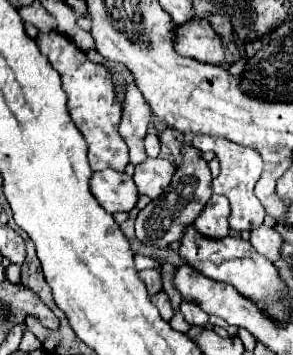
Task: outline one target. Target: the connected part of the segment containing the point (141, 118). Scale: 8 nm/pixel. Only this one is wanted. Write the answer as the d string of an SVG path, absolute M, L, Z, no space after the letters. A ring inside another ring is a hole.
M134 83L126 85L126 95L122 101L122 121L118 133L124 137L128 149L130 149L130 161L138 165L146 159L144 151L144 137L150 123L152 111L148 109L148 103L144 101L142 93Z

